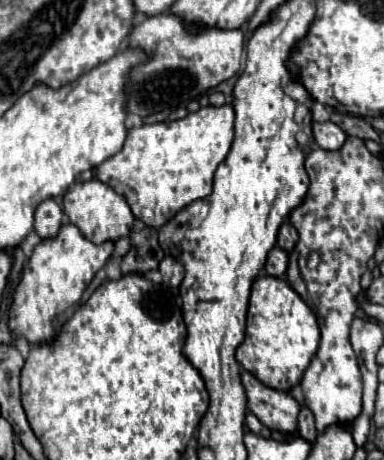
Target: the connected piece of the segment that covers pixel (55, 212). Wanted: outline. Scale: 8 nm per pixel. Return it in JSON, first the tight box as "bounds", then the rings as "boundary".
{"bounds":[35,199,63,239],"boundary":[[[45,199],[43,203],[39,203],[37,211],[35,211],[35,231],[41,239],[47,237],[55,237],[59,227],[61,227],[61,219],[63,219],[63,211],[57,205],[55,199]]]}

